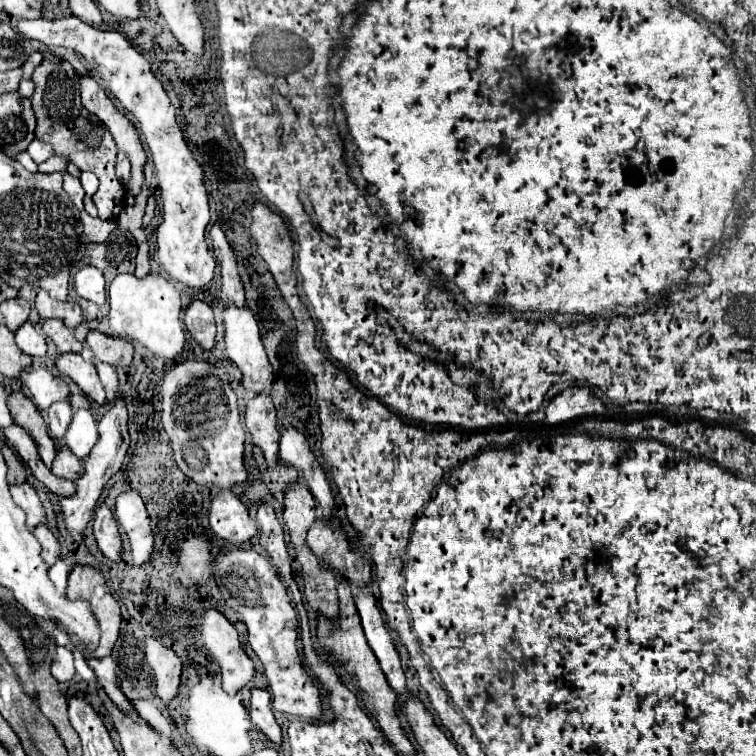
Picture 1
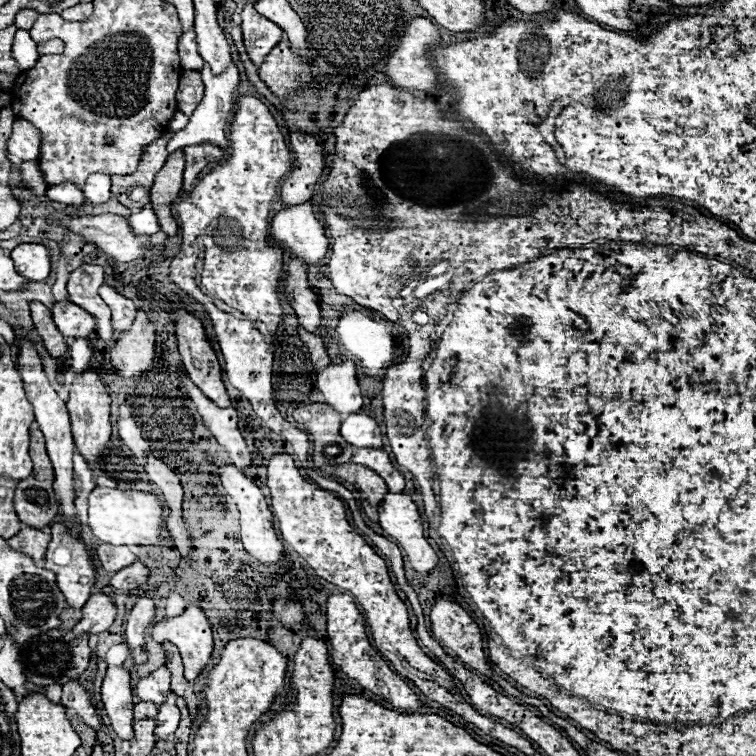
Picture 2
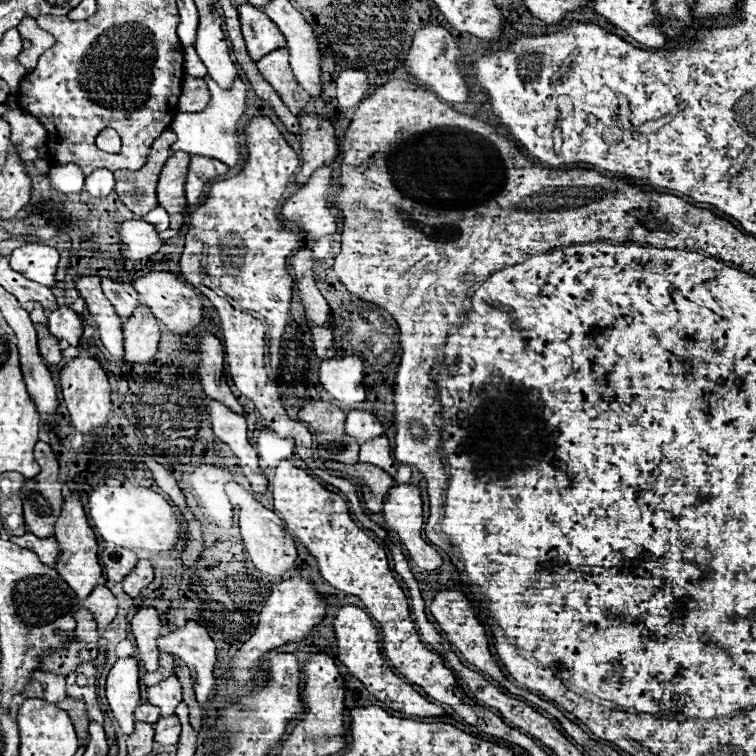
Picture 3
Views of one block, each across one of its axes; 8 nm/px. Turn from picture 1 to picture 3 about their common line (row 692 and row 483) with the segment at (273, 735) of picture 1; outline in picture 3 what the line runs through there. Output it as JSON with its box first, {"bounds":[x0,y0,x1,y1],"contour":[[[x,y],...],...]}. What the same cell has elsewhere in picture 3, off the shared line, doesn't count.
{"bounds":[208,400,268,494],"contour":[[[216,400],[208,402],[208,410],[210,410],[214,434],[234,450],[234,454],[240,460],[240,468],[242,468],[244,476],[252,482],[252,490],[256,494],[264,494],[266,488],[268,488],[268,480],[260,472],[256,450],[248,442],[246,418],[242,414],[236,414],[236,412],[228,410],[228,406],[224,406]]]}

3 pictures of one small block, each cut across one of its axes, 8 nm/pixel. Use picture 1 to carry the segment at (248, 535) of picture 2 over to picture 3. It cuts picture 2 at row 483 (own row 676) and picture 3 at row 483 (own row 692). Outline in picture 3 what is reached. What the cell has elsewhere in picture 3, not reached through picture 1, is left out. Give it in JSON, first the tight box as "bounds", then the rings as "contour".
{"bounds":[226,482,298,576],"contour":[[[228,482],[226,484],[226,494],[230,496],[232,502],[236,502],[240,506],[240,532],[242,532],[244,546],[246,546],[254,566],[258,570],[266,572],[266,574],[272,574],[272,576],[280,576],[286,570],[290,570],[294,566],[298,550],[296,550],[296,542],[294,542],[292,534],[288,534],[288,530],[284,528],[282,520],[272,510],[264,508],[262,504],[258,504],[256,498],[252,496],[252,492],[244,490],[236,482]]]}

